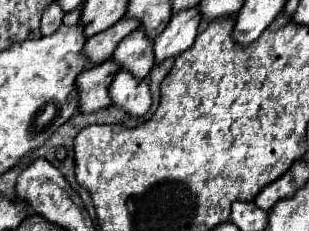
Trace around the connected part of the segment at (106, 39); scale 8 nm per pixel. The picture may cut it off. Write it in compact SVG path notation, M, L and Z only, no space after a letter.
M122 18L114 26L110 26L108 30L88 38L82 54L88 58L90 66L98 66L98 64L106 62L110 58L110 54L114 52L114 48L120 44L120 40L134 30L136 30L136 20Z

